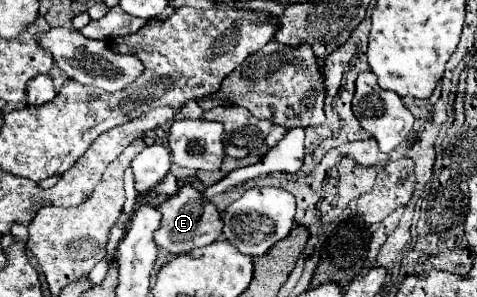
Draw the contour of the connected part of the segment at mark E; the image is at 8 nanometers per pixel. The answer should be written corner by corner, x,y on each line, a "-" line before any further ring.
190,185
180,187
180,191
174,197
164,201
160,205
160,213
162,213
162,227
156,231
154,239
158,247
170,251
172,255
184,255
196,247
210,245
222,233
222,219
216,207
208,199
204,199
200,191
196,191

